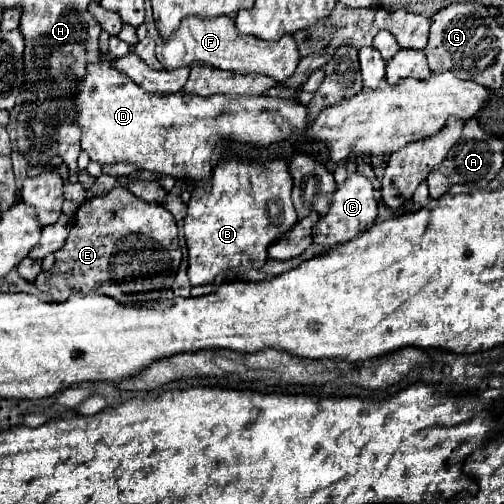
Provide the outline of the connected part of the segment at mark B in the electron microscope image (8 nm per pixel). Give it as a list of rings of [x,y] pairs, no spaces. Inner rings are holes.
[[[224,154],[212,172],[210,188],[198,186],[192,190],[188,214],[184,218],[184,236],[190,252],[188,278],[194,286],[208,284],[218,272],[262,268],[268,246],[296,224],[296,210],[292,206],[292,174],[286,160],[276,162],[248,162],[238,154]],[[246,176],[250,176],[252,192],[246,194]]]

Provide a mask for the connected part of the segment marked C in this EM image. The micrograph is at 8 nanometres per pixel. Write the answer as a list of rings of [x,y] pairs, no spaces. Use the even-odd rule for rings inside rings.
[[[350,174],[344,180],[344,184],[336,188],[330,202],[330,210],[314,224],[312,236],[314,236],[314,242],[320,246],[338,246],[356,238],[360,232],[372,226],[374,220],[376,220],[376,200],[374,200],[372,182],[362,174]]]

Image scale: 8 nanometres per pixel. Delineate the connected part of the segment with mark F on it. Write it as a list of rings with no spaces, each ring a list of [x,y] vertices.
[[[186,16],[180,22],[180,28],[170,38],[158,40],[156,56],[164,64],[166,70],[176,70],[176,68],[194,66],[194,64],[208,64],[220,70],[230,70],[230,72],[264,74],[278,82],[288,80],[302,58],[292,34],[286,34],[276,42],[266,42],[256,36],[240,34],[230,16],[218,16],[218,18]]]

